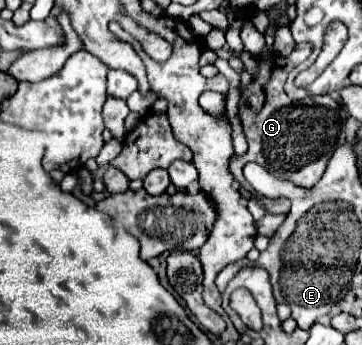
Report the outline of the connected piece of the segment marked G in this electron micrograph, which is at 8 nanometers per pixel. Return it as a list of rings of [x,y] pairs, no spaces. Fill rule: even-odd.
[[[296,45],[294,53],[288,57],[288,63],[274,65],[274,57],[256,57],[258,61],[258,73],[248,85],[240,85],[240,103],[238,103],[238,119],[242,123],[242,131],[248,139],[248,151],[244,155],[234,155],[230,159],[230,173],[232,177],[250,193],[254,189],[248,185],[246,177],[242,175],[242,167],[248,161],[260,163],[266,167],[274,177],[292,181],[298,187],[310,189],[320,181],[320,177],[326,171],[328,159],[332,157],[334,149],[340,147],[346,139],[344,133],[344,119],[342,119],[342,107],[338,101],[334,101],[330,95],[314,95],[306,97],[302,101],[288,99],[284,93],[284,81],[288,73],[302,61],[306,61],[312,53],[312,45]]]

